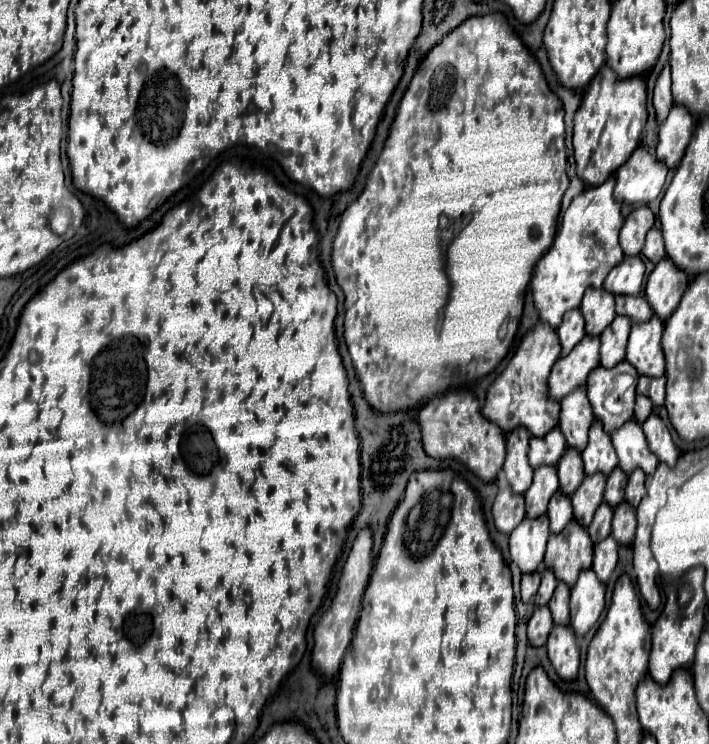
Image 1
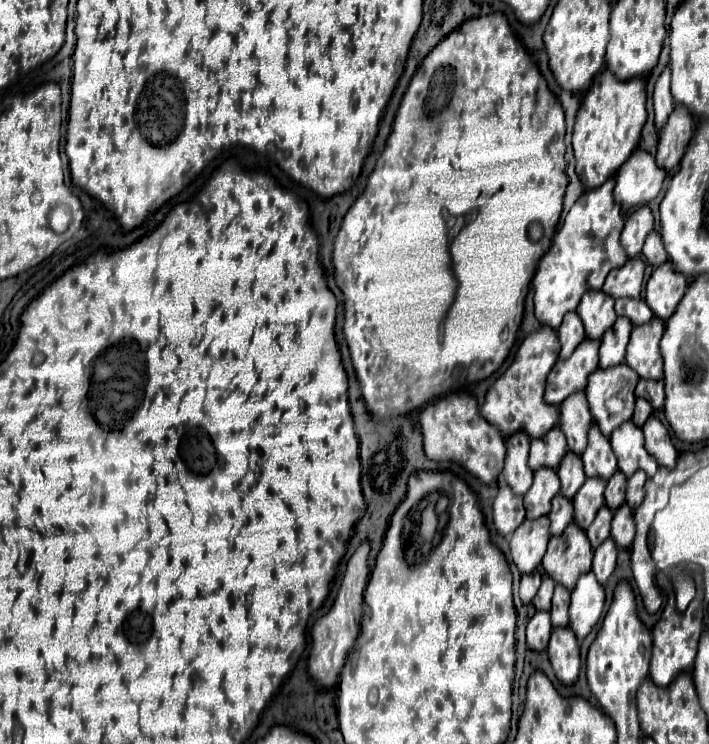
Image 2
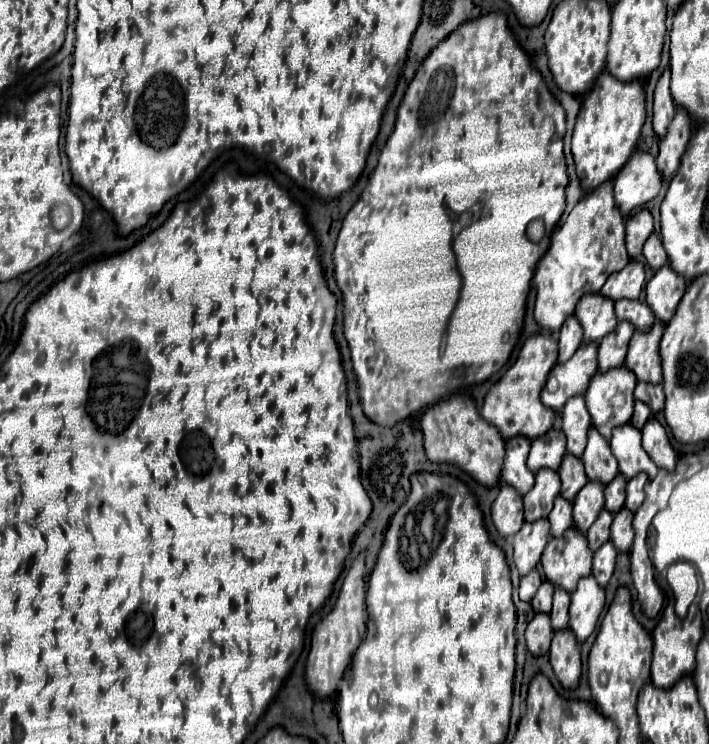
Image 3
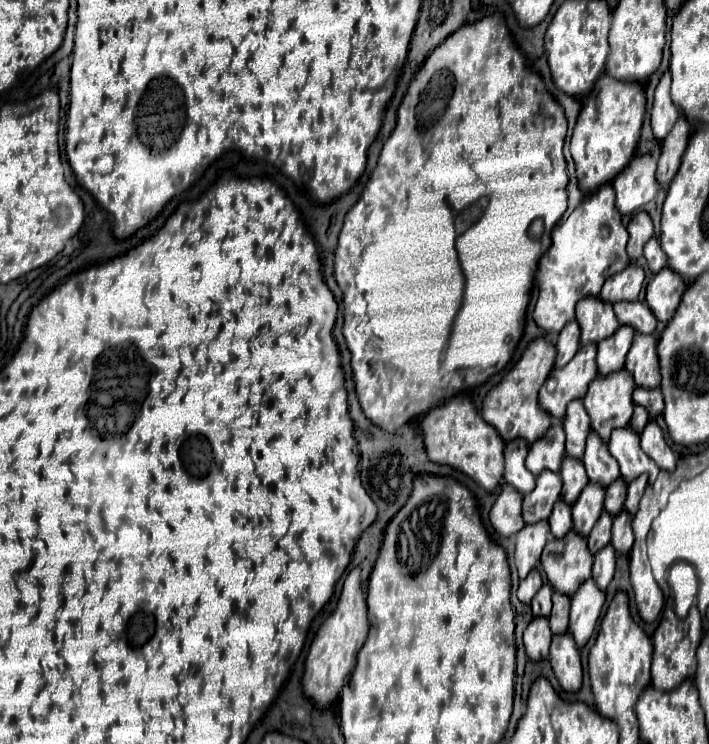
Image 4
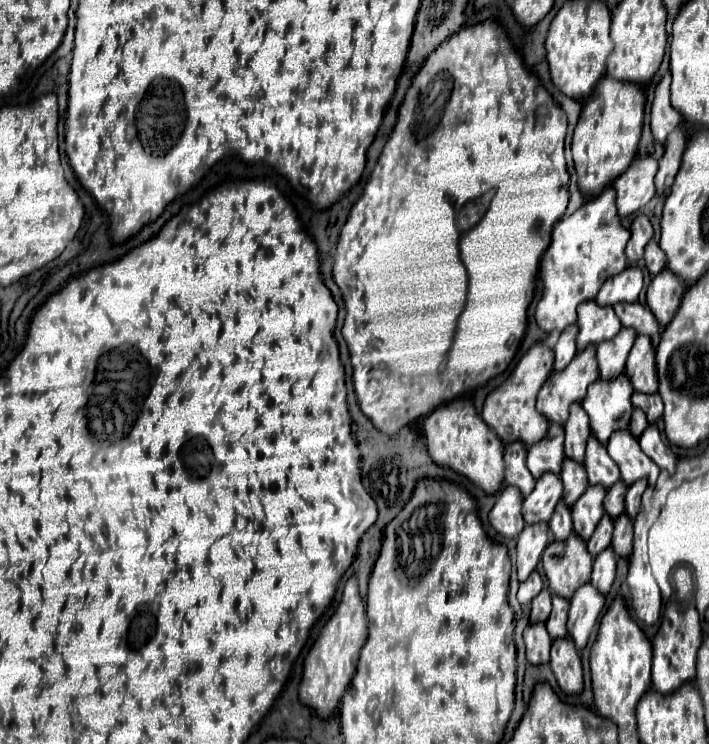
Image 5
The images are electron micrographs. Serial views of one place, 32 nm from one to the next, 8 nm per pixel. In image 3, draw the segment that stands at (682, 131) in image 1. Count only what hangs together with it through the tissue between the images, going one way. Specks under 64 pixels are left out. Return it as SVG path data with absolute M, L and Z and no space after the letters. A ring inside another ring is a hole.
M678 108L666 134L660 138L660 152L658 152L656 164L658 164L664 178L672 178L674 172L678 170L680 158L686 150L690 134L692 134L690 116L684 108Z

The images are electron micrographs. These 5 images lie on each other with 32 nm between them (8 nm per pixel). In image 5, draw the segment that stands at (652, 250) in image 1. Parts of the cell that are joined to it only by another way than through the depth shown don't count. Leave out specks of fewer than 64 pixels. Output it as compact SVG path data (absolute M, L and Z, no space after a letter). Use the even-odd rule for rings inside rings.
M650 240L646 244L646 252L644 252L644 260L646 260L646 268L652 276L656 276L658 272L664 270L666 266L666 258L664 258L664 252L660 250L658 242L656 240Z

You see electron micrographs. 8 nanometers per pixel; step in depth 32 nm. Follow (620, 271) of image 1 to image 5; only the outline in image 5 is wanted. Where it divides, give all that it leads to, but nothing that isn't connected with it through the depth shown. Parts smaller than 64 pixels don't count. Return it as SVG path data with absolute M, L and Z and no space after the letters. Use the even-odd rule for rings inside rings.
M628 266L624 272L608 278L600 288L596 302L600 306L614 306L618 302L636 302L642 290L644 274L636 266Z

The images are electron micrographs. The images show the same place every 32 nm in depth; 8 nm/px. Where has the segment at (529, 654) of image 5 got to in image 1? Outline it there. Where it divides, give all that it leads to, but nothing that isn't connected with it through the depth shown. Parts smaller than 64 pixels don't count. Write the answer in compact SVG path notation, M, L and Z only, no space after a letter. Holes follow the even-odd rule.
M536 606L534 614L528 622L528 640L532 646L544 646L544 640L548 638L548 632L552 630L552 612L548 606Z

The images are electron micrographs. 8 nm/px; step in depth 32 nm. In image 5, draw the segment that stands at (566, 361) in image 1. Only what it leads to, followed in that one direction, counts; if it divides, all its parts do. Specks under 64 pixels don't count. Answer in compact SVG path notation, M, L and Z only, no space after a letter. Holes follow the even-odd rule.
M588 346L574 356L574 360L560 372L552 372L538 392L536 408L554 422L564 424L568 418L568 406L580 402L586 396L588 384L598 378L596 346Z

